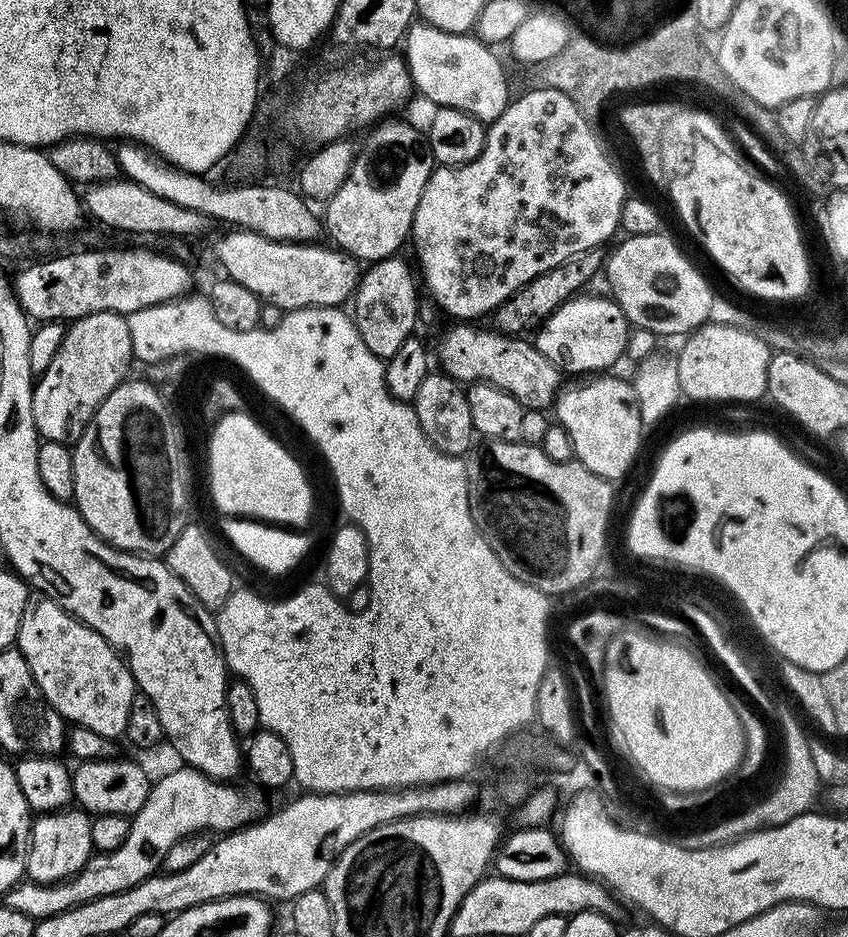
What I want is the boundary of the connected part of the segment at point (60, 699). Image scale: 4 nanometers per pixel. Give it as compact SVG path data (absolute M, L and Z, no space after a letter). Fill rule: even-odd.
M36 598L22 614L15 647L20 649L22 658L26 658L26 666L30 666L30 674L34 674L40 695L46 697L48 705L63 716L69 725L89 728L94 730L94 734L102 734L108 740L124 736L126 718L130 718L130 702L138 694L136 681L133 680L132 671L124 657L111 648L95 630L53 600Z

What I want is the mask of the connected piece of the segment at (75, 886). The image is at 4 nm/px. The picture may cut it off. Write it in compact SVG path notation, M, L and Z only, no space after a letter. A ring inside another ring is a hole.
M179 767L153 783L142 810L131 817L130 835L118 850L96 852L85 862L83 870L56 884L21 882L2 897L3 903L14 910L22 910L22 914L31 920L45 920L85 904L87 900L106 898L106 894L118 894L118 890L130 890L130 886L138 886L138 882L148 876L157 875L170 846L182 838L207 832L235 832L261 815L260 800L254 793L235 788L237 785L232 782L211 780L197 768Z

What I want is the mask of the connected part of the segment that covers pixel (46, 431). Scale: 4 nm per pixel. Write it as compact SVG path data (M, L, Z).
M95 312L71 321L62 346L58 346L58 354L54 354L54 362L35 381L34 426L41 441L75 445L88 423L96 419L98 406L124 383L131 364L134 357L128 317L118 312Z

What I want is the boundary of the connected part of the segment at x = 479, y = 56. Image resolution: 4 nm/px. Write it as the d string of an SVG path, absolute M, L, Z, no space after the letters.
M423 22L413 23L412 27L408 30L408 35L406 37L406 45L408 44L408 52L406 51L406 63L408 65L408 73L412 75L412 83L414 85L415 91L417 93L421 92L428 100L433 100L433 105L442 108L457 108L462 110L466 114L470 114L474 118L485 122L491 122L497 120L500 115L506 110L508 101L510 99L510 93L508 93L508 76L504 73L504 68L500 65L500 60L495 56L493 49L489 45L485 44L483 41L477 39L475 35L472 34L450 34L446 30L438 30L434 26Z

